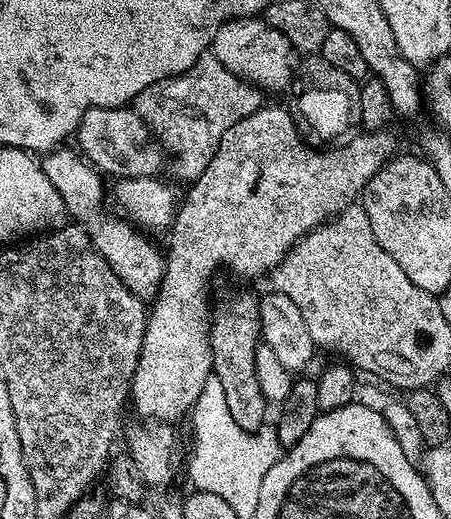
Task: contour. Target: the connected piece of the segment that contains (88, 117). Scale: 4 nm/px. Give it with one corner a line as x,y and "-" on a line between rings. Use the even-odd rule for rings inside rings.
94,107
82,115
74,134
75,144
84,160
89,161
101,174
115,179
155,178
166,165
166,150
142,123
132,107

